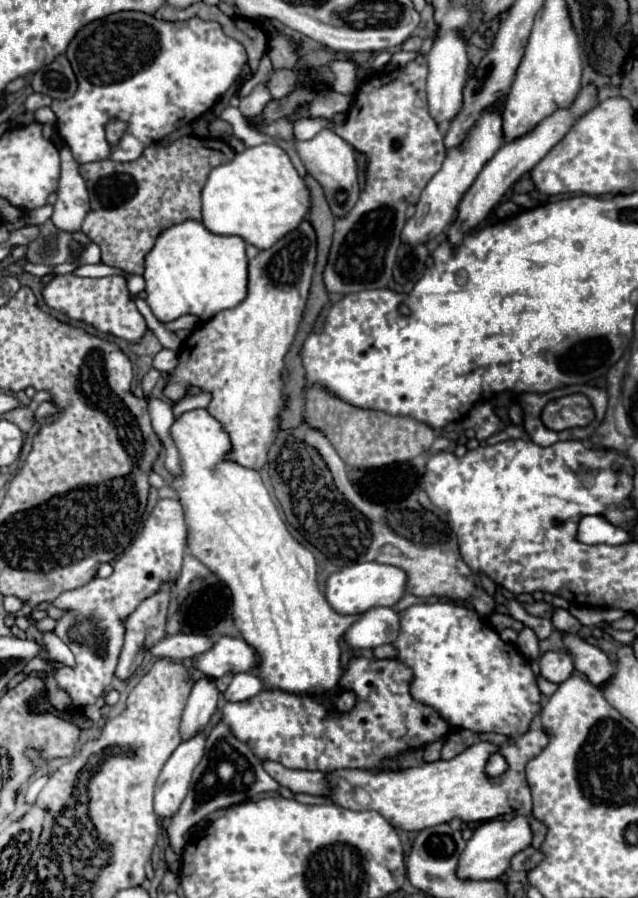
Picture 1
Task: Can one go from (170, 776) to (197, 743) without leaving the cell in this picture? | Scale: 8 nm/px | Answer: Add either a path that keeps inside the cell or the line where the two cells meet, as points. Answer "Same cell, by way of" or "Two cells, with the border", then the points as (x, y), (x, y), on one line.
Same cell, by way of (177, 757)

